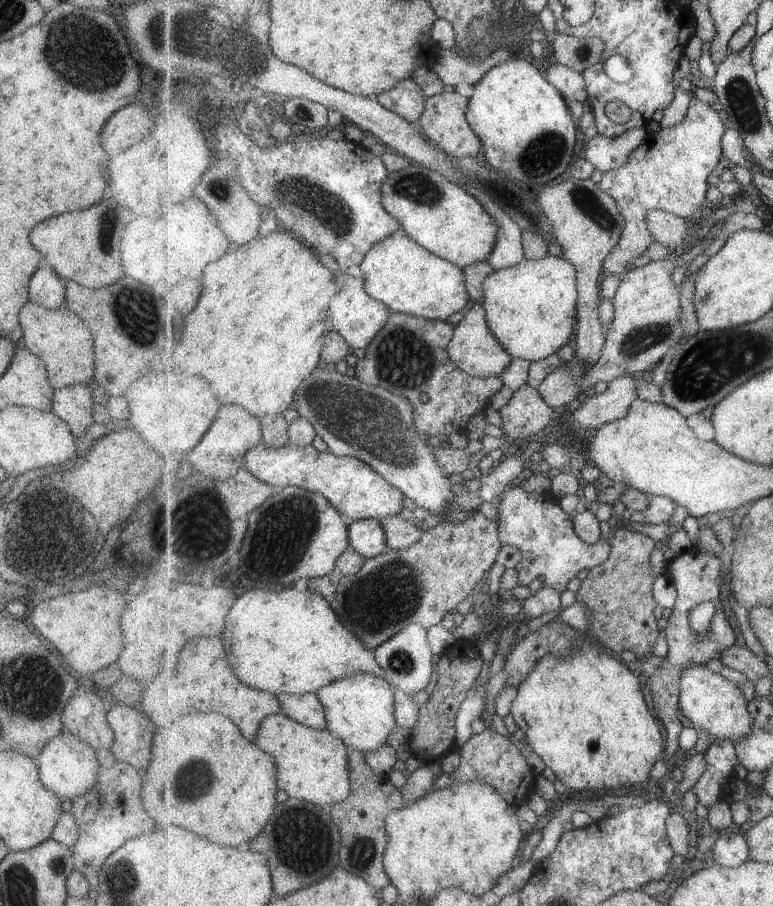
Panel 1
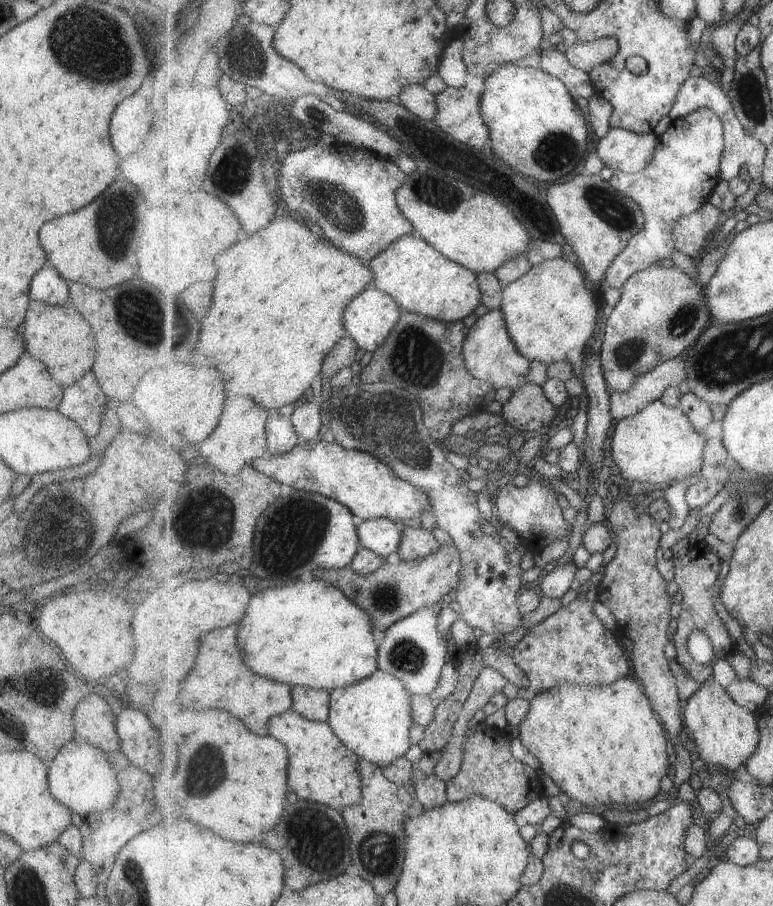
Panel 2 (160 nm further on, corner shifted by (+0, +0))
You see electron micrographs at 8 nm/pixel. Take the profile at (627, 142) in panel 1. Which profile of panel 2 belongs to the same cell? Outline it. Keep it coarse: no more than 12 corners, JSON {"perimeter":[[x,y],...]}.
{"perimeter":[[612,128],[597,156],[613,171],[640,172],[655,156],[654,132]]}

